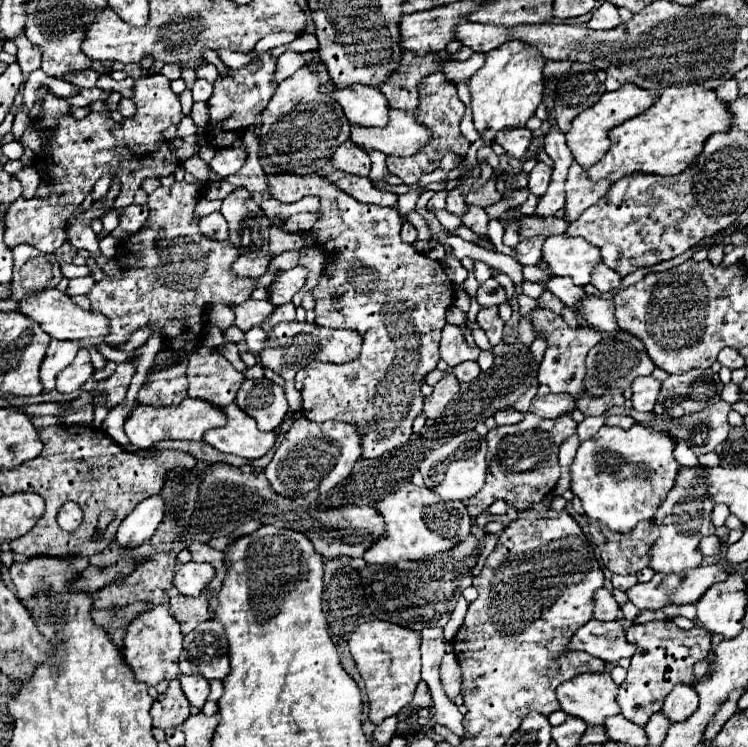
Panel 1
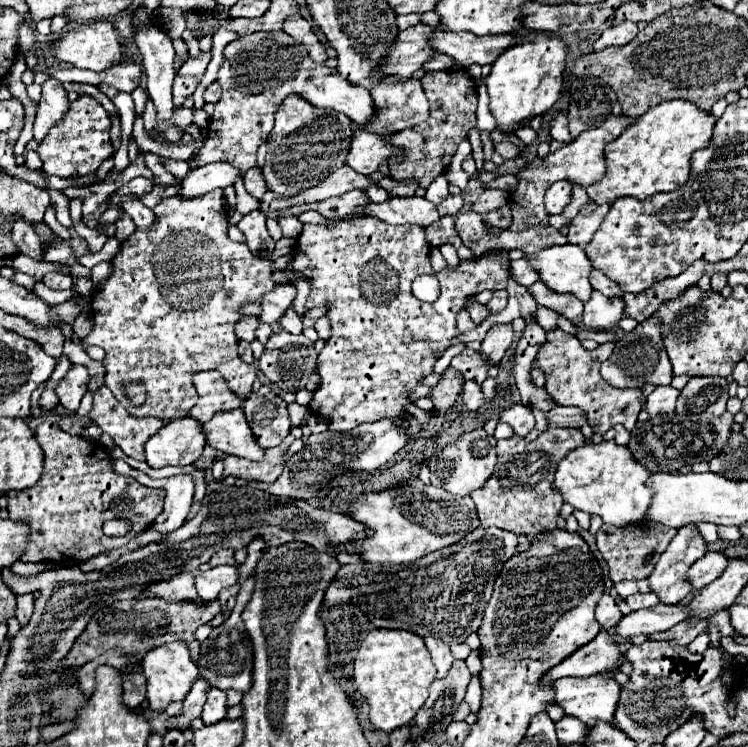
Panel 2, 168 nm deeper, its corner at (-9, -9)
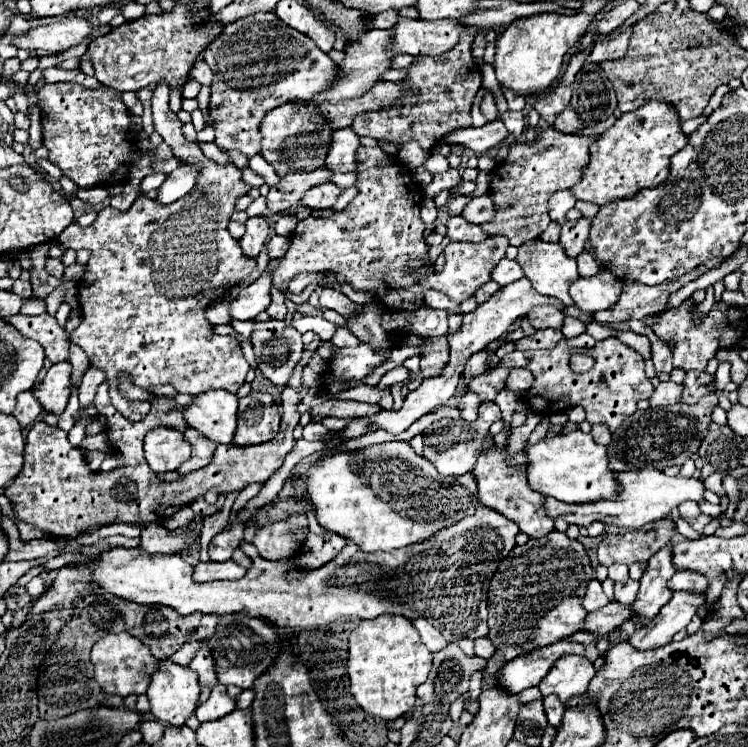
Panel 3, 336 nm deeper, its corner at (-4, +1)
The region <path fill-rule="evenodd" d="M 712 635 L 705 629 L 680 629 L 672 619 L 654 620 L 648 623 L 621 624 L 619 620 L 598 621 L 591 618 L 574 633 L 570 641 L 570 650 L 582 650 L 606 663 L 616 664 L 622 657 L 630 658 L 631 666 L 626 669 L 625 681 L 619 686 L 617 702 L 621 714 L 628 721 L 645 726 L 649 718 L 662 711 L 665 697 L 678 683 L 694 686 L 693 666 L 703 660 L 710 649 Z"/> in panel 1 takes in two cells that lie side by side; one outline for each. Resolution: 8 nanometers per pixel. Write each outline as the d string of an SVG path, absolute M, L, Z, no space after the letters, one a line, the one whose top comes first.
M591 618L574 633L570 650L582 650L606 663L616 664L622 657L633 657L635 643L626 637L626 625L619 620L598 621Z
M672 619L654 620L648 623L630 624L626 627L626 637L635 643L637 650L631 657L631 666L626 669L625 681L619 686L617 702L621 714L628 721L645 726L649 718L657 711L662 711L665 697L678 683L694 686L693 666L703 660L710 649L712 635L705 629L680 629Z

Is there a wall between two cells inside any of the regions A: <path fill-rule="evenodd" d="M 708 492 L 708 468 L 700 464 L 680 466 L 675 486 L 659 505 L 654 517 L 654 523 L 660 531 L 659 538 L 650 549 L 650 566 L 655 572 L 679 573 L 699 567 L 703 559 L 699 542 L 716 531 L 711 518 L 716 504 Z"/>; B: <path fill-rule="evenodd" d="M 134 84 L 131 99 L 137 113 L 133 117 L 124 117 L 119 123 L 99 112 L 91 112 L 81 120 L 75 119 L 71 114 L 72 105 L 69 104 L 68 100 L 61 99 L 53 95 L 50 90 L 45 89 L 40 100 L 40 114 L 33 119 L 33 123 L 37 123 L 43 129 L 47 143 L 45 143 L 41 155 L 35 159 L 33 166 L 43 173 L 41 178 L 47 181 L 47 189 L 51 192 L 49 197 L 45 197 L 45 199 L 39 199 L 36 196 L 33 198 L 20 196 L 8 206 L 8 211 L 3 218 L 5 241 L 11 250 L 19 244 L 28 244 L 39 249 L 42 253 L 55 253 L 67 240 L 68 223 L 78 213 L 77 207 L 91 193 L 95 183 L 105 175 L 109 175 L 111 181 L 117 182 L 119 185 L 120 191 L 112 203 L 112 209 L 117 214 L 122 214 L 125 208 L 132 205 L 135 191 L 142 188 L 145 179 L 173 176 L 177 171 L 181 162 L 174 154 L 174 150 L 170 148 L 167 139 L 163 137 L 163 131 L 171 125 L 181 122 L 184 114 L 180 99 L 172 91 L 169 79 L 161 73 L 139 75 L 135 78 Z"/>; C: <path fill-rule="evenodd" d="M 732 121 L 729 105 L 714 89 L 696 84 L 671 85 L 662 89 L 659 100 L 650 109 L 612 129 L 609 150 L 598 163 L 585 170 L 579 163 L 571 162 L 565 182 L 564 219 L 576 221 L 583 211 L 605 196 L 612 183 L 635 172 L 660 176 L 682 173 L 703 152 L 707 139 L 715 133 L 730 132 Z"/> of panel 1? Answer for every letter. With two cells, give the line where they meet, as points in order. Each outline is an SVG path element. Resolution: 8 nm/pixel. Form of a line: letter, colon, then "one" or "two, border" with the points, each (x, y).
A: one
B: one
C: two, border (586, 170), (586, 174), (593, 180), (606, 178), (611, 183)

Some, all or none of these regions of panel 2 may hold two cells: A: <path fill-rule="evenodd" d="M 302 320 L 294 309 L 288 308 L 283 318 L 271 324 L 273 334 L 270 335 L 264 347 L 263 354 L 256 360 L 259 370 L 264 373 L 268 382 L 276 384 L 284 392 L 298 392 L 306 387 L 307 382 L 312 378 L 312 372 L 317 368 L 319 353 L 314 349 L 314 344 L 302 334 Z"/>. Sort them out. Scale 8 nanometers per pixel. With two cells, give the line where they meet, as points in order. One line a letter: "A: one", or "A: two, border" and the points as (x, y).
A: two, border (273, 331), (284, 329), (292, 334), (301, 334)

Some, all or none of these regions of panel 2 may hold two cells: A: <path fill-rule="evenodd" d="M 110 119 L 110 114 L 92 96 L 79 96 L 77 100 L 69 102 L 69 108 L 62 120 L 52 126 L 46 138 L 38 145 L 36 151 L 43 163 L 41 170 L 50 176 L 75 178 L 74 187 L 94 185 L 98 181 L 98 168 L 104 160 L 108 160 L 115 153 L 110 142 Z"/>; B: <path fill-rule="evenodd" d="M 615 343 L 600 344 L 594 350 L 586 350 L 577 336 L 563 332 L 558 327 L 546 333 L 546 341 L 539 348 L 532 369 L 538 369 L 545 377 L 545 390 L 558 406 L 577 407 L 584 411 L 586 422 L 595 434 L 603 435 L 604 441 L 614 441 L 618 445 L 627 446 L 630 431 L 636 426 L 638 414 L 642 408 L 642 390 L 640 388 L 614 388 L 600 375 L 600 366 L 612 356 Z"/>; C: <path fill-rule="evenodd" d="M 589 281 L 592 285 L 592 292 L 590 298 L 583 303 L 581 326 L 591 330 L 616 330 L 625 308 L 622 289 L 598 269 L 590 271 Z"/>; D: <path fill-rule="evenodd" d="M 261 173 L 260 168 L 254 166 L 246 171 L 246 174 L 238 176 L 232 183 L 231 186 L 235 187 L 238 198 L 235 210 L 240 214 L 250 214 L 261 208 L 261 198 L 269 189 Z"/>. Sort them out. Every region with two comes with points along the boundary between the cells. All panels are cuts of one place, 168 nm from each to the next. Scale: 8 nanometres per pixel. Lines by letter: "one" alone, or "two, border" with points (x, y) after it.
A: one
B: two, border (629, 431), (621, 424), (617, 424), (602, 434)
C: two, border (592, 289), (598, 290), (610, 297), (622, 297)
D: two, border (242, 175), (245, 190), (260, 201)

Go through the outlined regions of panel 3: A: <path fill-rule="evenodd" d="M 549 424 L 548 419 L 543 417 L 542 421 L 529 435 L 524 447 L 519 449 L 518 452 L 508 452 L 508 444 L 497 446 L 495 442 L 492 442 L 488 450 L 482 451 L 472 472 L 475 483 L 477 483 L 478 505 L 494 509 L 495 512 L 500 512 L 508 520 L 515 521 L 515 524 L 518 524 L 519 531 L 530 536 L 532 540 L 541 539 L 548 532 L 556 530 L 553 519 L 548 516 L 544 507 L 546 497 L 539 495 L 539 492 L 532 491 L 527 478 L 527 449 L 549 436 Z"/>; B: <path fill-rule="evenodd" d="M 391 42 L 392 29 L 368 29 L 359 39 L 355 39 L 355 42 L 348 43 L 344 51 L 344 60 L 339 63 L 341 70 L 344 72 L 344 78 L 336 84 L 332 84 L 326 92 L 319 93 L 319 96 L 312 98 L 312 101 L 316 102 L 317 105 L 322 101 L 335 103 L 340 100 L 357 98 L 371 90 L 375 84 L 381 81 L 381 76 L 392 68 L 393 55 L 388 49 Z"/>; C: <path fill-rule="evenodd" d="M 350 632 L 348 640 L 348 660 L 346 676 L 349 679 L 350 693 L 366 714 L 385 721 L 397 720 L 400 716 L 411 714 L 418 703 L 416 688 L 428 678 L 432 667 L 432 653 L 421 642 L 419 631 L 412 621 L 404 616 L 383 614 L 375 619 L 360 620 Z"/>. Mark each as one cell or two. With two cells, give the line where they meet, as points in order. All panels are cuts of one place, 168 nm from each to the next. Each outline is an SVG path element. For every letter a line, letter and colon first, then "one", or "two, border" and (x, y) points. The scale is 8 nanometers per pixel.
A: one
B: one
C: one

